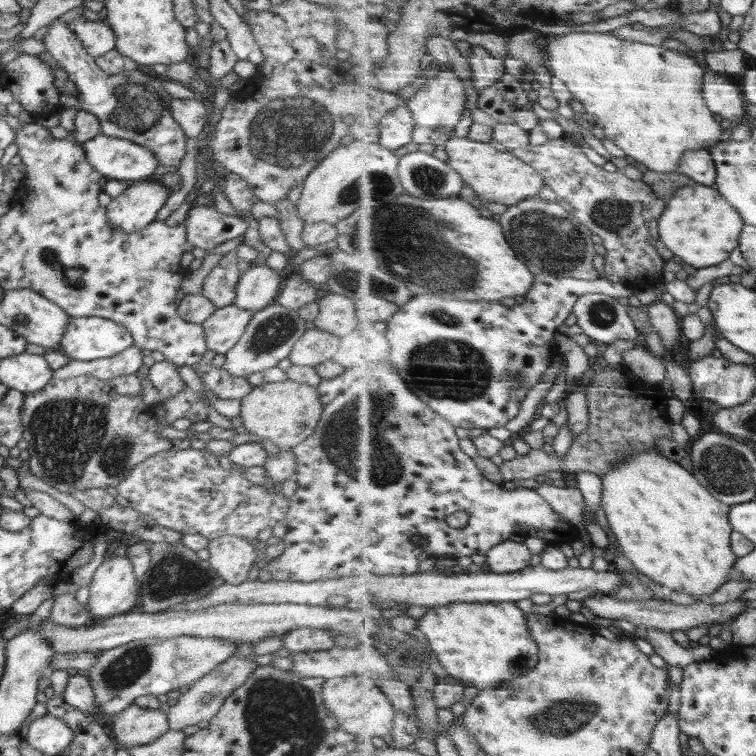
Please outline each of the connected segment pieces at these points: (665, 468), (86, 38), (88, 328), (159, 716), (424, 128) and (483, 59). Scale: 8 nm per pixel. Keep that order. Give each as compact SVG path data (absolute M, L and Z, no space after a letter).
M644 452L644 454L628 456L628 458L622 460L616 468L612 468L612 472L606 474L603 479L605 492L603 494L603 508L624 554L627 555L629 560L633 563L637 573L642 573L646 577L653 579L667 592L672 590L683 592L699 598L702 601L708 601L715 593L718 593L721 588L728 585L733 580L733 571L737 568L740 558L733 549L733 534L736 531L734 525L732 525L732 521L730 521L730 512L732 512L733 506L730 503L722 502L708 487L702 485L693 471L684 468L682 464L678 464L678 462L674 462L674 460L670 460L664 453Z
M82 16L70 21L68 28L76 32L78 40L90 56L97 57L115 48L116 35L103 17L88 20Z
M70 316L59 350L71 360L111 358L134 345L126 327L102 317Z
M132 704L112 717L110 734L115 742L131 747L145 745L169 731L167 715L158 710Z
M441 65L438 75L429 79L421 89L408 101L409 108L414 112L418 127L415 131L415 145L432 143L435 145L446 144L455 136L457 127L467 114L468 86L454 69Z
M474 45L469 60L474 72L474 80L471 85L479 91L479 94L489 90L506 76L504 59L498 58L486 47Z

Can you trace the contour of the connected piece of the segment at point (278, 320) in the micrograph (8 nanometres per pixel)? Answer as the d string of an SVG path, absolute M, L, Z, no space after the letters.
M275 302L258 312L252 318L240 340L226 352L226 362L222 366L234 377L247 378L248 375L278 367L280 361L289 358L294 343L306 332L310 324L300 317L299 309L290 309Z

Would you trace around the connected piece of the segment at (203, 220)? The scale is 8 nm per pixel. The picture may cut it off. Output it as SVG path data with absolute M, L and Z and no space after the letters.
M200 203L188 211L183 226L190 244L209 250L244 235L250 224L236 216L226 216L214 206Z

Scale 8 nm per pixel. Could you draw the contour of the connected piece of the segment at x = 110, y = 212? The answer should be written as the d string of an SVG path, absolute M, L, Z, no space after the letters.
M134 182L107 205L107 218L117 230L138 232L156 221L158 210L164 206L172 190L155 182Z

